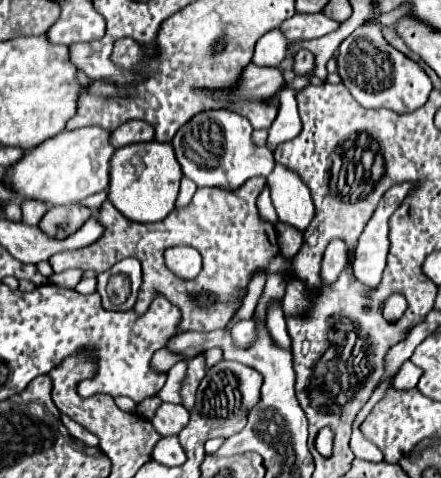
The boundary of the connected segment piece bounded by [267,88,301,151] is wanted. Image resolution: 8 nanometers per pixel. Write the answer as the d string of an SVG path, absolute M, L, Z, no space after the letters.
M283 90L279 94L279 114L268 130L267 147L272 151L279 144L293 140L301 132L301 120L297 114L295 90Z

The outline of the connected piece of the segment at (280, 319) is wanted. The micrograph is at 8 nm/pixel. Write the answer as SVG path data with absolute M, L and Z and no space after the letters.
M273 302L273 304L269 304L267 328L276 345L282 349L291 350L291 339L287 332L285 314L283 314L281 303Z

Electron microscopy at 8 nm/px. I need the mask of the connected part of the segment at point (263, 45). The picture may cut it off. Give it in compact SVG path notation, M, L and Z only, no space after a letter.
M279 30L267 32L255 46L253 64L257 66L279 66L285 58L285 38Z

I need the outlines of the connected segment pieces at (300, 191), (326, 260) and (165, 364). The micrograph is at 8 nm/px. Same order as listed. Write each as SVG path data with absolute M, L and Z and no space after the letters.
M279 166L267 176L267 186L271 188L271 200L281 222L287 222L301 232L307 228L315 214L315 206L309 188L285 166Z
M331 240L331 244L327 246L325 254L323 254L323 268L321 268L321 278L323 278L323 286L331 286L339 272L345 268L345 260L347 260L347 246L343 240Z
M157 350L155 354L153 354L153 358L151 358L151 368L155 370L155 372L167 372L175 362L179 362L181 358L175 358L175 354L171 354L169 350Z

